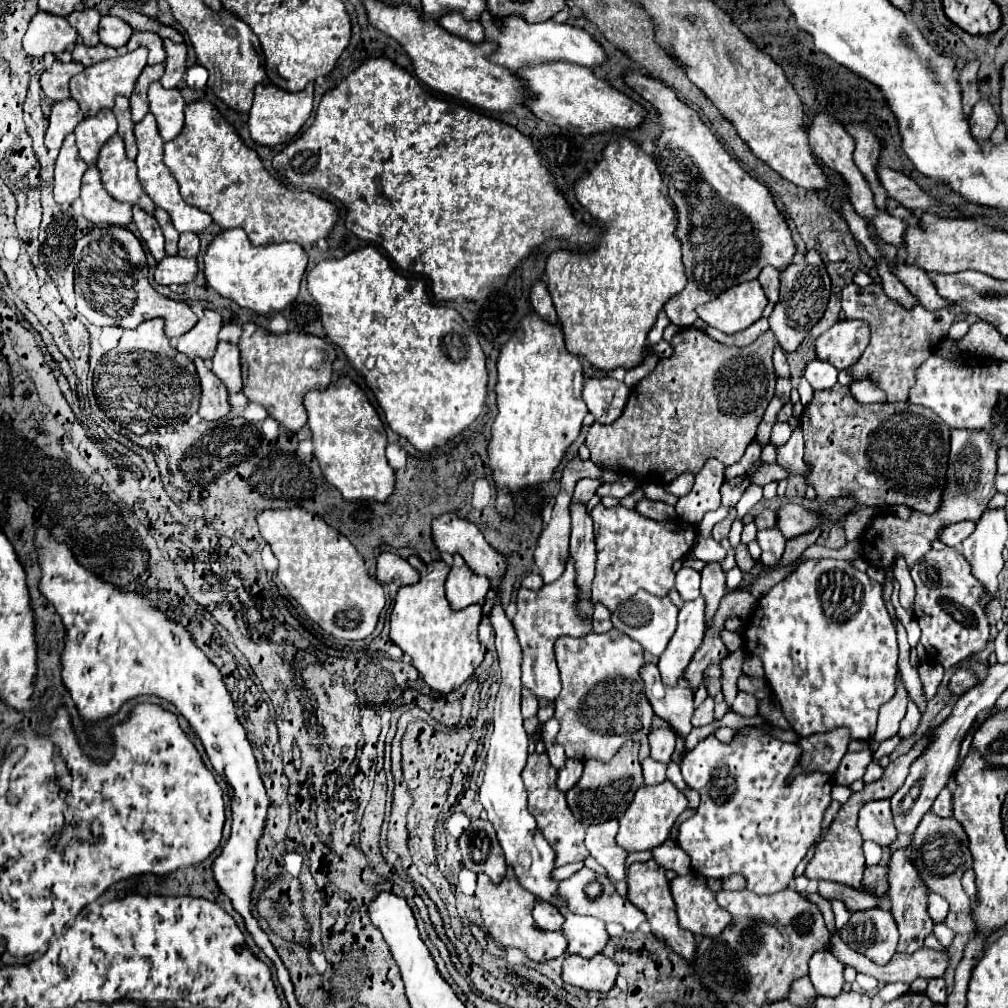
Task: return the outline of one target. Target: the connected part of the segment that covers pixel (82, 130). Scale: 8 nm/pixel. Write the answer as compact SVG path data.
M99 110L97 116L85 118L85 120L79 122L77 128L75 128L79 156L81 156L89 166L95 166L101 146L103 146L113 134L117 134L117 120L115 120L115 116L113 116L111 110Z

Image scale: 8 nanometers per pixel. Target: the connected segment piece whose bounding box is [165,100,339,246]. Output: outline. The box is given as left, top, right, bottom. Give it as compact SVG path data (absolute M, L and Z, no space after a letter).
M207 100L185 106L183 132L165 144L165 166L177 178L187 204L211 214L221 228L243 228L253 246L281 242L311 246L327 238L339 218L333 202L313 192L289 190L275 180L263 168L257 152L243 144L235 128Z

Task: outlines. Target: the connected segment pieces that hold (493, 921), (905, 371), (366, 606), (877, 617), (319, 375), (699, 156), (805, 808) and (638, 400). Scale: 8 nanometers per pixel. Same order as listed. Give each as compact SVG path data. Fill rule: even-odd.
M511 866L507 868L507 874L499 884L493 884L485 874L479 874L475 896L481 902L479 912L483 916L483 924L485 924L487 932L501 946L519 948L533 962L547 962L547 960L553 960L553 958L559 958L559 956L565 954L567 940L565 940L565 936L561 932L543 932L543 930L539 930L535 926L531 910L533 910L537 898L529 890L523 890L523 886L519 886L519 880L515 878L515 872L511 870Z
M849 284L841 290L841 312L845 320L863 320L871 328L871 342L865 348L863 356L845 370L855 382L871 380L877 388L887 394L887 402L907 400L909 388L915 384L917 368L933 354L933 348L945 338L947 330L955 322L957 306L949 306L943 310L923 310L919 302L911 310L899 306L893 298L889 298L881 284L871 284L867 288L859 288L857 284Z
M293 508L293 510L263 510L263 512L257 514L257 524L259 524L261 536L271 546L275 558L279 560L277 578L283 582L287 592L299 602L303 612L313 622L317 622L325 632L333 634L335 638L343 638L343 640L363 640L373 632L373 626L377 624L379 614L381 614L381 610L385 606L383 586L375 578L371 578L367 574L361 556L357 554L355 546L345 536L341 536L331 526L327 526L327 522L321 516L303 512L301 508Z
M805 560L805 562L801 562L799 568L791 576L781 580L777 586L773 586L759 600L755 614L751 616L751 620L747 622L747 626L743 630L743 644L745 644L745 650L749 654L761 658L769 688L771 688L773 696L779 700L785 718L789 720L789 724L793 726L793 730L799 736L811 736L817 732L831 732L835 728L847 726L851 730L851 740L871 740L871 736L875 734L879 708L895 696L895 674L897 674L897 658L899 658L895 626L893 626L893 620L885 608L885 602L881 596L881 584L871 580L865 572L853 568L851 562L845 562L845 560Z
M245 324L243 334L239 338L239 350L241 350L243 394L249 398L249 402L261 404L269 412L269 416L273 416L281 426L285 426L291 432L299 432L307 424L303 396L309 390L323 390L325 386L329 386L335 348L317 336L299 332L287 332L275 336L257 324ZM309 348L325 352L325 360L319 368L307 368L303 364L303 356Z
M627 72L625 82L659 110L663 122L655 160L669 188L669 198L679 212L677 238L683 244L683 264L689 280L685 290L671 298L663 310L671 324L679 328L691 326L697 320L695 308L699 304L711 302L735 284L755 280L765 266L783 270L797 252L797 246L769 188L727 154L693 108L681 102L661 80Z
M743 730L735 734L733 744L721 744L715 736L707 736L685 756L681 772L685 782L701 794L701 804L695 816L679 826L677 842L689 854L693 872L719 880L741 874L747 880L747 890L759 896L789 888L797 864L821 834L821 818L831 804L829 794L833 786L833 778L827 774L791 778L799 754L801 750L797 744L781 742L761 730Z
M683 328L671 340L673 356L659 360L657 368L631 388L623 414L609 426L593 424L587 432L587 448L591 460L601 468L621 468L627 476L641 484L667 486L683 472L697 474L709 458L719 458L725 466L737 464L745 454L745 448L755 440L757 424L775 392L773 348L775 334L767 330L753 344L745 348L731 348L715 342L705 332L695 328Z

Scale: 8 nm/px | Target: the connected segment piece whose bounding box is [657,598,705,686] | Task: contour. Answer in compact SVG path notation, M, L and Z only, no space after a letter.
M703 598L685 602L685 606L681 608L677 632L673 634L663 656L659 656L659 664L657 664L661 672L661 682L665 686L677 684L693 652L701 646L703 634L705 634L705 614L703 612L705 612Z

